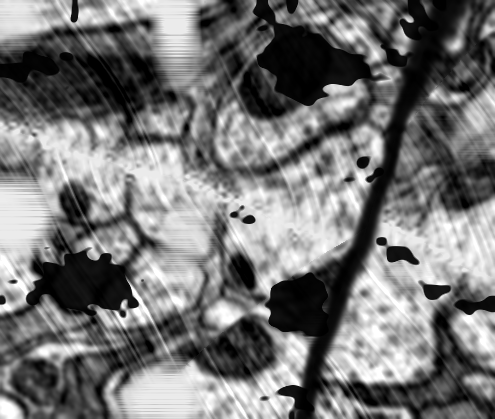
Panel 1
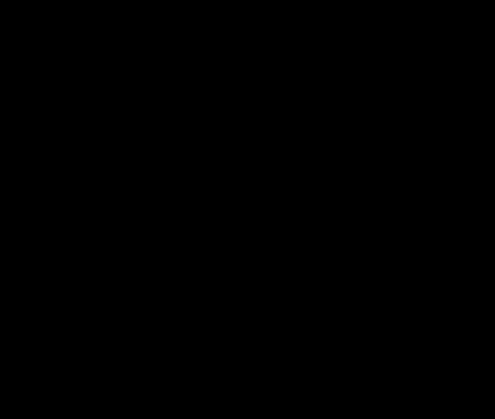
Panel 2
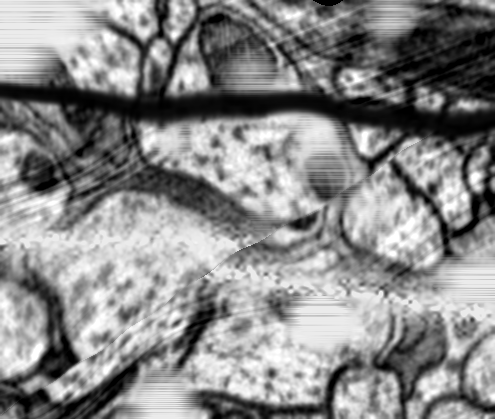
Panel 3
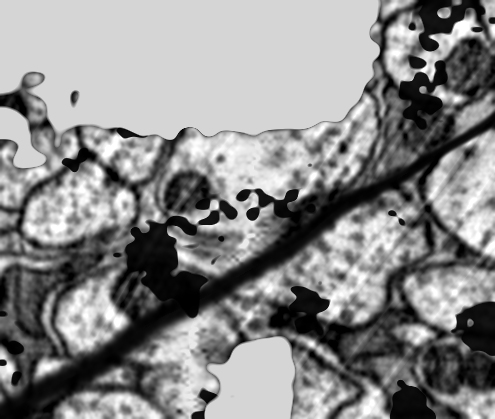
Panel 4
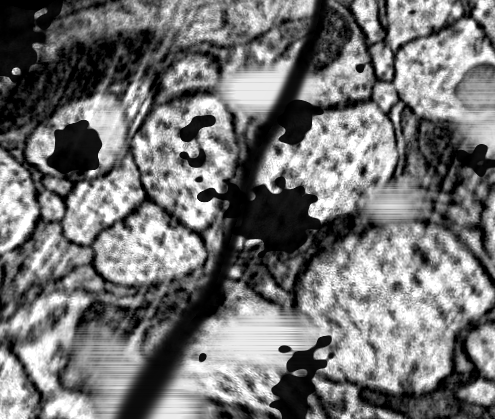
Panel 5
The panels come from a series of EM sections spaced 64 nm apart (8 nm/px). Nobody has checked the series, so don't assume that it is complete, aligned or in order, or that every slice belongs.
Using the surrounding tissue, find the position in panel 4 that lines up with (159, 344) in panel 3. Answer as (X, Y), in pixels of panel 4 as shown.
(246, 293)

